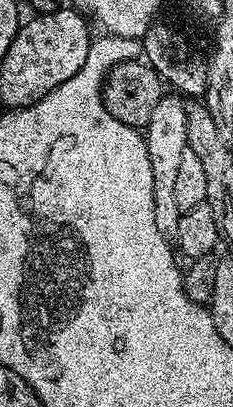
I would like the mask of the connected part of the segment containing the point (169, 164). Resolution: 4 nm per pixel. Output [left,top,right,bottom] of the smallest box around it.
[145,93,187,240]

